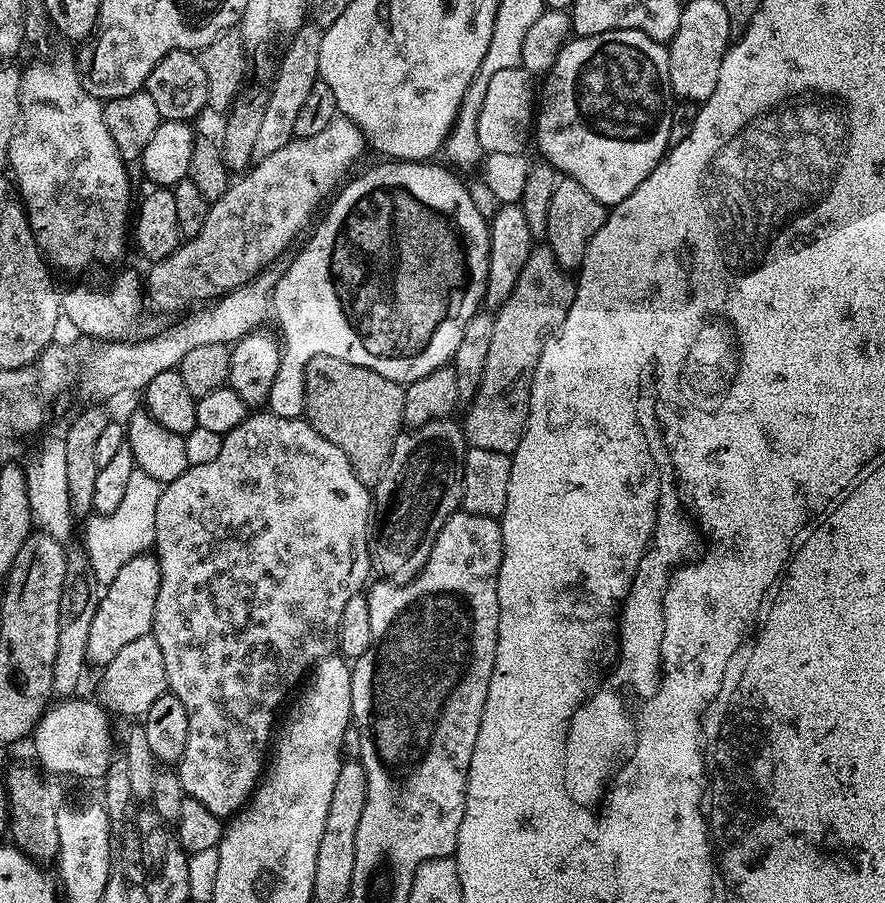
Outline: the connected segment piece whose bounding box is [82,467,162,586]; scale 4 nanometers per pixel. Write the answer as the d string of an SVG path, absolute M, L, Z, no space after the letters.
M137 467L134 474L130 474L130 482L126 485L122 502L118 502L118 510L105 516L92 514L87 517L82 550L88 555L88 567L97 585L107 586L114 582L118 570L122 570L130 558L145 555L155 545L154 514L158 514L161 491L162 484Z

